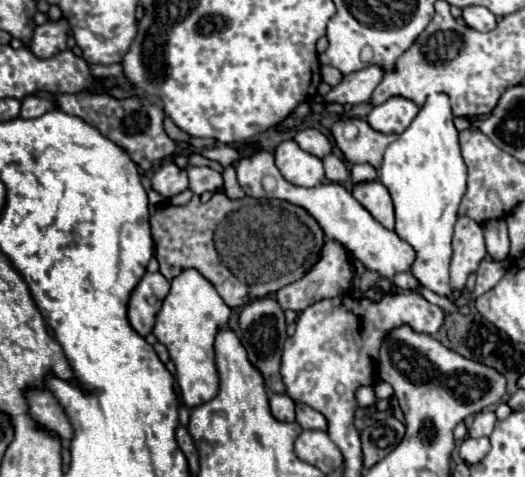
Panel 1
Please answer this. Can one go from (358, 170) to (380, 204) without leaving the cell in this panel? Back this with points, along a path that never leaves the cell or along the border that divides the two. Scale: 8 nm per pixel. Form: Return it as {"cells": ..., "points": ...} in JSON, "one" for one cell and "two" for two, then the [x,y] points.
{"cells":"two","points":[[354,184],[363,181],[374,181],[378,178]]}

